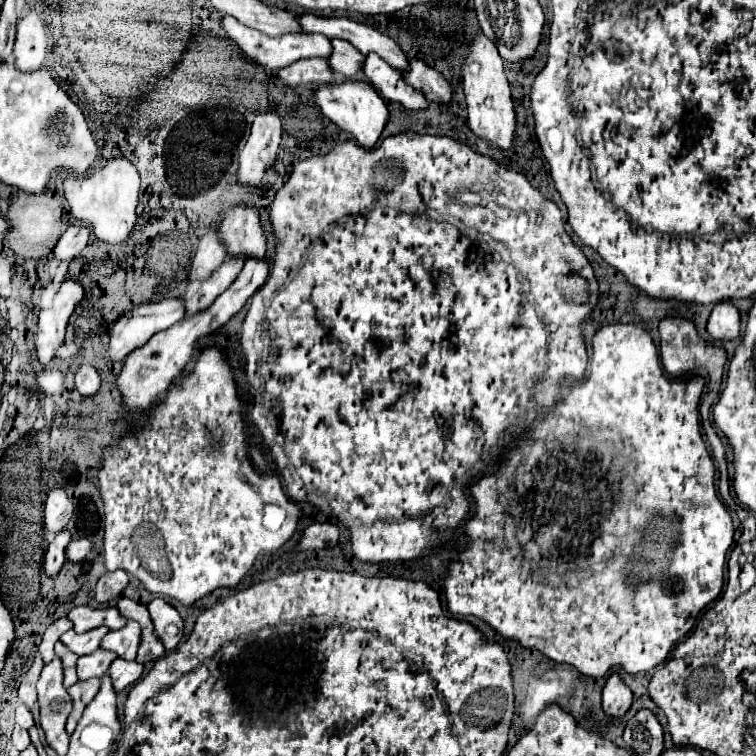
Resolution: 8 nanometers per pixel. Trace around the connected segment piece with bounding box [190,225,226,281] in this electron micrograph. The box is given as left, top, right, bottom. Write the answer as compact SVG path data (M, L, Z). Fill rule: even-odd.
M218 225L204 233L202 239L198 241L198 249L192 257L192 269L190 269L190 279L192 281L204 281L210 277L210 273L220 267L220 263L224 261L226 251L224 245L220 243L218 237Z

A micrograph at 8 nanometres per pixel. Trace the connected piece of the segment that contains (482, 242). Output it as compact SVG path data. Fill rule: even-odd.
M406 131L394 137L386 137L376 149L362 149L354 141L344 141L344 143L336 143L328 155L300 161L294 167L290 179L276 193L276 199L272 203L270 219L272 219L274 235L278 239L272 256L272 267L265 284L250 299L250 309L242 324L239 340L244 347L246 379L252 387L252 395L254 395L252 399L256 399L258 409L266 411L265 416L262 411L262 429L258 429L250 419L247 419L248 425L255 427L262 436L262 446L250 446L249 454L252 458L252 453L250 453L252 447L260 447L262 449L260 467L268 468L265 462L265 451L267 448L268 451L273 451L272 447L269 448L271 445L267 444L268 437L276 434L276 443L284 449L286 457L290 459L284 471L288 471L288 475L296 471L296 475L300 475L300 483L296 483L296 487L306 487L308 491L312 491L312 495L316 495L316 505L324 507L322 511L326 511L328 515L332 515L332 507L340 507L340 513L336 519L342 521L350 529L354 555L368 563L416 559L416 557L426 555L442 539L450 539L454 535L452 529L456 529L468 513L468 499L462 493L460 493L460 499L452 503L452 507L434 511L436 507L446 503L452 483L460 479L462 475L466 475L466 471L482 459L484 451L488 451L492 445L498 443L498 437L508 427L516 424L525 424L527 427L536 420L538 413L542 413L544 409L550 409L558 401L560 385L572 379L582 379L584 369L587 368L588 355L580 325L586 319L584 315L588 315L590 309L594 307L584 307L582 303L568 301L557 283L562 275L580 275L582 279L592 279L592 285L588 285L588 291L598 291L598 281L594 279L594 271L588 259L584 257L584 253L580 251L580 247L576 247L572 243L572 237L564 231L564 219L562 219L558 205L544 199L542 193L536 191L522 173L512 175L512 169L508 169L508 187L512 187L516 195L504 201L504 211L500 211L500 219L496 219L496 239L490 239L490 235L486 235L486 205L484 205L484 217L482 217L482 203L488 203L488 171L496 171L496 167L504 167L504 165L472 151L470 147L450 137L430 137L430 135L418 135L418 133ZM420 181L428 181L432 185L432 197L428 204L424 203L424 199L418 193ZM420 209L426 209L429 213L436 210L436 213L440 215L454 215L463 223L463 234L450 223L434 221L426 215L418 215ZM512 259L516 259L516 267L520 267L520 271L516 271L516 275L506 275L510 271L510 265L506 263L512 263ZM268 409L274 415L276 425L272 427L275 434L266 432L269 425L266 418Z

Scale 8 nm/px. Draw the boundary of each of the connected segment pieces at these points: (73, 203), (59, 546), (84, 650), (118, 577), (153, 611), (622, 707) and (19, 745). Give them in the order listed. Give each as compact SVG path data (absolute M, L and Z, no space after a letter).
M124 157L108 159L90 177L68 177L62 181L62 191L70 205L70 213L78 221L84 221L92 229L92 233L106 243L126 243L126 239L130 237L136 223L138 189L140 175L136 167Z
M64 529L64 531L60 531L60 533L52 539L52 543L48 545L48 551L46 551L46 557L44 557L44 571L46 571L46 575L48 575L50 579L54 579L54 577L58 575L58 571L62 569L62 565L64 565L64 561L66 561L66 557L64 557L64 547L66 547L68 541L70 541L70 533Z
M98 627L98 629L92 629L92 631L86 631L82 635L74 633L74 631L66 631L60 641L76 655L90 655L92 651L98 649L100 645L100 639L108 633L110 629L108 627Z
M124 571L106 573L98 579L98 583L94 587L94 599L98 603L110 603L112 599L120 597L120 593L126 585L128 585L128 573L124 573Z
M156 597L148 603L150 619L154 623L154 633L162 641L166 651L172 651L178 647L182 635L184 635L184 621L178 615L178 611L164 599Z
M614 673L608 677L602 691L602 709L610 717L622 717L632 707L632 691Z
M14 727L12 731L12 745L18 749L18 751L24 751L28 745L30 745L30 735L26 729L20 729L20 727Z

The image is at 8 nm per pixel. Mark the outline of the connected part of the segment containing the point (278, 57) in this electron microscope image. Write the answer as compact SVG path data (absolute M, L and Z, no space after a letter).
M228 15L222 19L222 27L226 29L228 37L242 49L244 55L248 55L250 59L258 61L262 67L272 69L272 71L278 71L280 67L288 67L290 63L306 59L306 57L328 57L332 53L330 39L324 35L316 35L316 33L312 33L312 35L308 35L308 33L286 33L280 37L268 37L256 29L244 27L240 21L230 19Z

